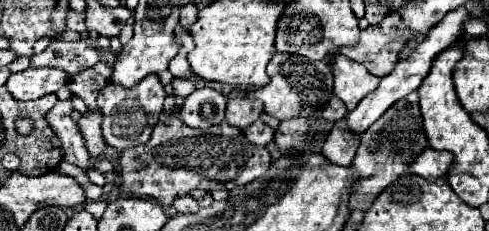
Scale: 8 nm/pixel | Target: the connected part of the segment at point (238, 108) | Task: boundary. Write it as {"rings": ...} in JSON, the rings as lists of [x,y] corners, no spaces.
{"rings":[[[229,99],[227,101],[227,123],[231,127],[237,127],[239,131],[245,131],[251,123],[255,123],[259,119],[263,111],[263,103],[261,101],[253,101],[253,99]]]}

